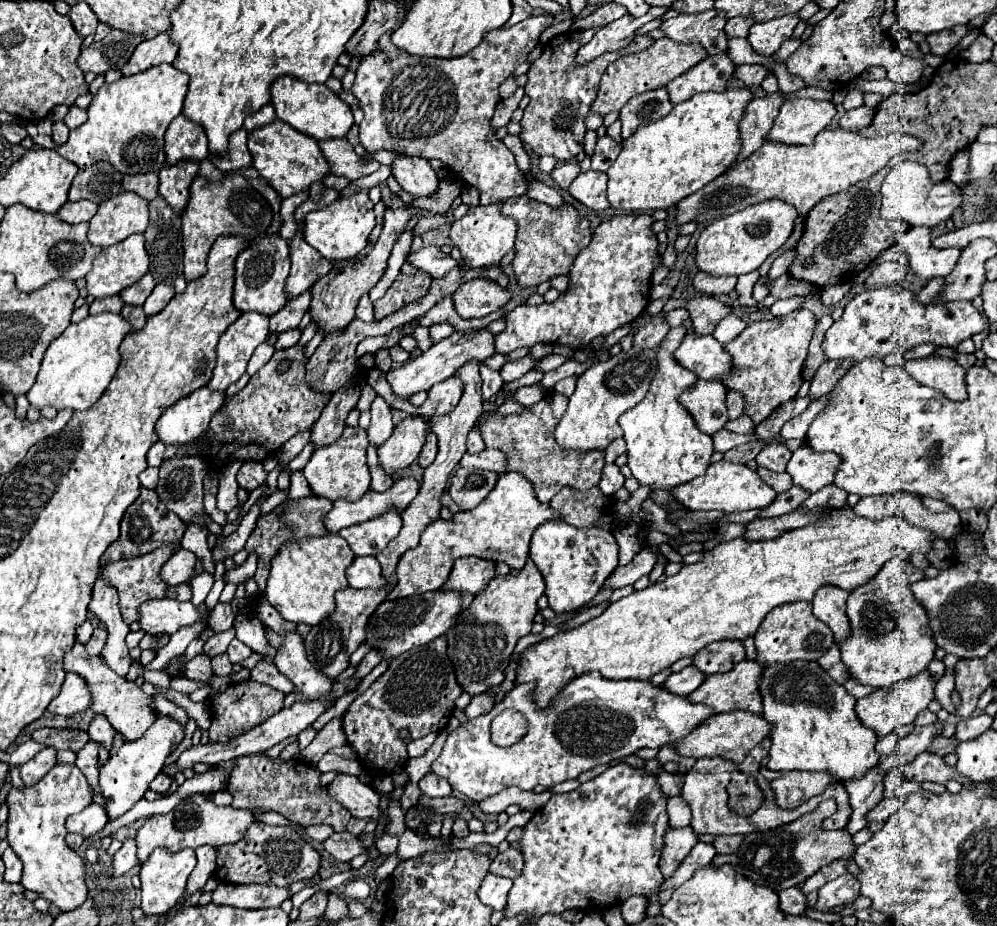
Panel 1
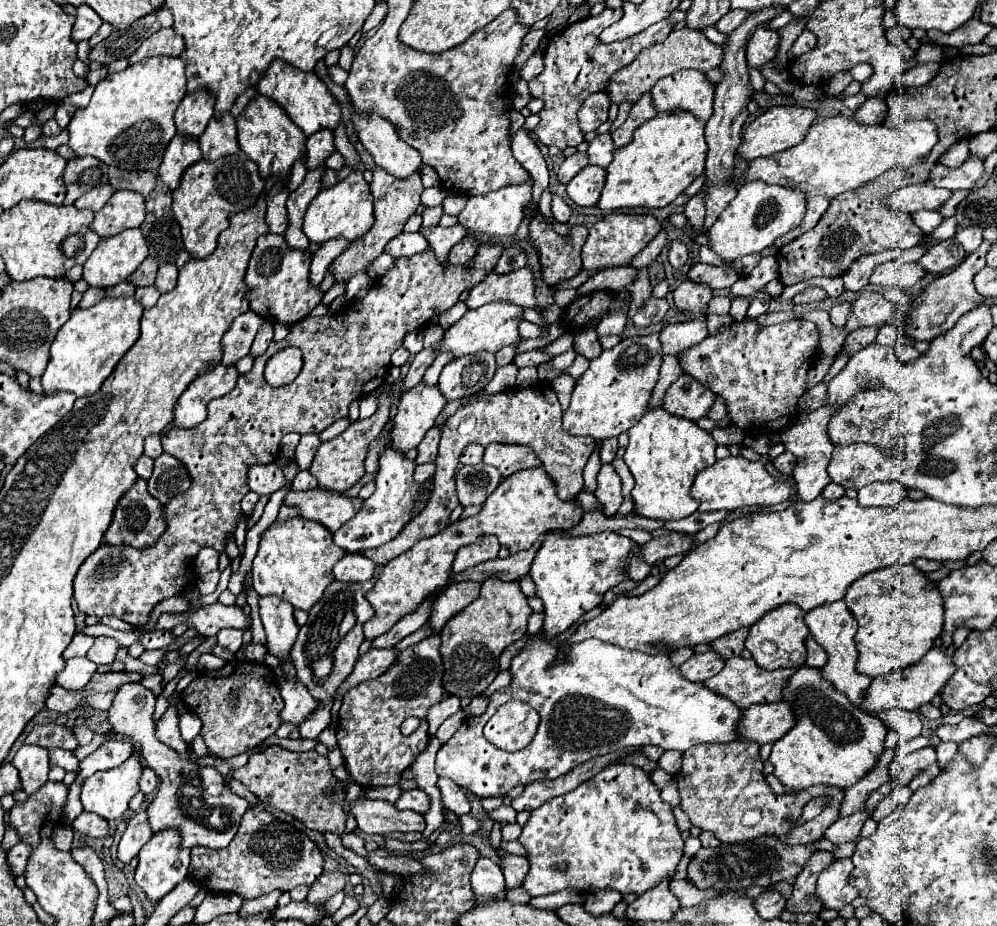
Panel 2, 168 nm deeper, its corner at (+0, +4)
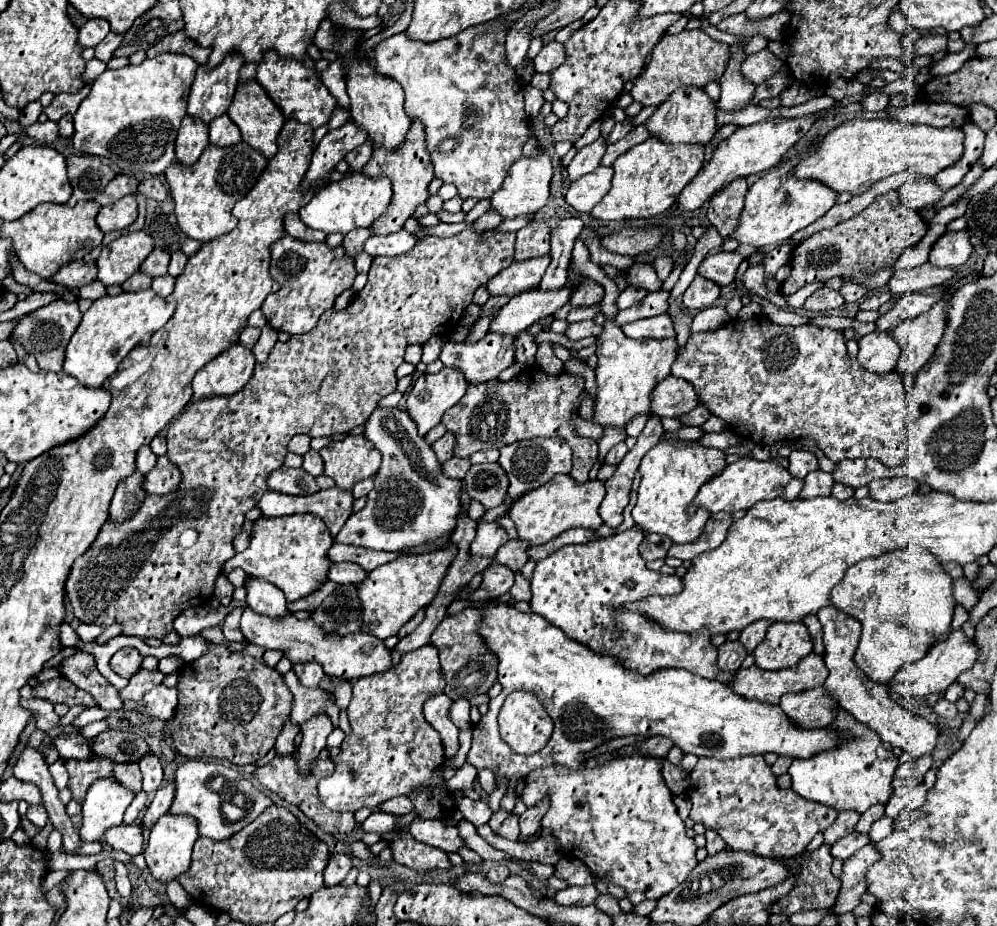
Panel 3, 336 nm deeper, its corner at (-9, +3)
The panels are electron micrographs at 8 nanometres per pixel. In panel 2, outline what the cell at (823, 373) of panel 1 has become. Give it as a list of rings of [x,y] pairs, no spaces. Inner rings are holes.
[[[859,328],[859,330],[851,332],[851,334],[845,338],[845,342],[843,342],[841,354],[853,356],[853,354],[859,352],[861,348],[873,344],[873,342],[875,342],[875,336],[877,336],[877,330],[875,330],[875,328]]]

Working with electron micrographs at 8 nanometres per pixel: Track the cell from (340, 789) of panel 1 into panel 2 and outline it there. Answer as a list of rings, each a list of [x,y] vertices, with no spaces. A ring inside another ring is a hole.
[[[359,796],[349,802],[351,814],[357,820],[357,828],[365,834],[389,834],[389,832],[423,832],[423,814],[413,810],[397,810],[387,800],[369,800]]]

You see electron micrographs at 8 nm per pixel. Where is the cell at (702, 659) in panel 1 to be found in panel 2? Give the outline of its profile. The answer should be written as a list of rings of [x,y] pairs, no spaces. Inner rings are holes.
[[[741,628],[739,632],[731,632],[723,638],[719,638],[719,642],[711,642],[711,650],[721,656],[723,660],[733,658],[733,656],[741,656],[741,652],[745,650],[745,638],[747,638],[749,630]]]

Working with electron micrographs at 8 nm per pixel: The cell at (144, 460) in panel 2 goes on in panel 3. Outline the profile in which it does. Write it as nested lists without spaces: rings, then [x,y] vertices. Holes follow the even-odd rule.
[[[148,445],[140,447],[136,453],[136,469],[140,473],[148,473],[154,467],[154,463],[156,463],[156,455],[152,453],[152,449]]]

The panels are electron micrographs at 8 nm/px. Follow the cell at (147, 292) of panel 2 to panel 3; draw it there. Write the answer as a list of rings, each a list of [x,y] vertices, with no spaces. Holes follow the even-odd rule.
[[[168,275],[156,277],[156,279],[152,281],[152,289],[154,289],[160,297],[168,297],[168,295],[172,293],[172,289],[174,289],[174,277],[168,277]]]

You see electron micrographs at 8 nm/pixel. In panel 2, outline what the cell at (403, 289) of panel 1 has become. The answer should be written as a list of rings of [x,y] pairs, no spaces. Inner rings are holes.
[[[481,244],[469,266],[449,264],[447,268],[439,266],[431,248],[411,258],[399,258],[395,266],[385,276],[381,276],[381,280],[373,284],[373,288],[363,300],[350,303],[345,312],[337,314],[337,318],[325,318],[325,316],[303,318],[299,324],[293,324],[293,330],[285,340],[269,344],[269,346],[305,346],[305,366],[291,384],[273,388],[265,382],[263,368],[265,368],[269,354],[263,354],[255,358],[255,364],[247,374],[239,376],[231,394],[225,394],[209,402],[209,414],[199,426],[195,426],[193,430],[169,428],[163,434],[163,450],[179,458],[187,466],[193,478],[193,486],[185,494],[179,494],[171,498],[169,504],[165,504],[167,530],[157,540],[155,546],[145,548],[145,550],[135,550],[135,548],[125,548],[125,546],[103,544],[83,562],[83,566],[79,568],[75,576],[75,600],[79,604],[79,610],[91,616],[97,616],[97,618],[115,616],[115,618],[129,622],[135,628],[145,626],[157,602],[161,602],[163,598],[175,596],[183,590],[183,586],[189,586],[189,580],[195,576],[193,568],[189,566],[189,560],[193,560],[203,546],[211,546],[217,552],[225,548],[225,538],[229,532],[235,530],[235,524],[241,514],[239,502],[249,492],[245,468],[253,464],[275,462],[279,456],[279,442],[285,434],[323,432],[335,420],[347,416],[349,404],[353,400],[371,394],[385,382],[385,372],[391,368],[391,354],[401,346],[403,336],[411,330],[425,328],[429,324],[429,318],[435,312],[449,310],[459,300],[459,294],[465,288],[475,286],[493,270],[501,252],[503,252],[501,246]]]

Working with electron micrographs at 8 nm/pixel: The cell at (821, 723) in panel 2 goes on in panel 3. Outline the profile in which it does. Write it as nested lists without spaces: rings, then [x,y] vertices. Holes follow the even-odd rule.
[[[844,709],[838,711],[838,719],[832,727],[840,733],[840,745],[832,751],[814,755],[810,759],[796,759],[790,765],[792,789],[808,801],[830,805],[836,811],[864,813],[872,805],[886,805],[892,797],[892,777],[898,767],[898,759],[892,753],[892,745],[882,743],[878,733],[858,723]]]

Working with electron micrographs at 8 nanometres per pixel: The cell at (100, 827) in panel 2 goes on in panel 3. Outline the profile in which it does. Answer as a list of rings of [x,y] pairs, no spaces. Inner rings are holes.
[[[120,825],[120,827],[112,827],[104,833],[106,843],[112,849],[120,849],[126,851],[128,855],[140,855],[144,849],[144,835],[142,835],[142,827],[140,825]]]

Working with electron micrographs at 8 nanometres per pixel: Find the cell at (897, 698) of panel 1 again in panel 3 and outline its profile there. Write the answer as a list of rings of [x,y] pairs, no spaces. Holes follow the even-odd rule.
[[[962,629],[950,631],[948,637],[944,641],[934,643],[932,649],[928,651],[928,655],[924,655],[920,661],[904,665],[892,677],[890,687],[892,687],[892,691],[898,691],[902,695],[912,695],[912,697],[920,697],[920,699],[930,693],[936,693],[936,691],[946,691],[946,687],[952,685],[962,671],[970,669],[976,663],[978,653],[980,653],[978,645],[974,643],[974,639],[968,639]]]

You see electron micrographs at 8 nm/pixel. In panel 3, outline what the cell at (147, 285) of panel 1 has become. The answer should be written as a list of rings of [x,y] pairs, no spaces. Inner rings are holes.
[[[154,249],[148,259],[142,263],[140,271],[148,273],[150,277],[160,277],[166,273],[168,269],[168,263],[170,263],[170,253],[164,251],[164,249]]]

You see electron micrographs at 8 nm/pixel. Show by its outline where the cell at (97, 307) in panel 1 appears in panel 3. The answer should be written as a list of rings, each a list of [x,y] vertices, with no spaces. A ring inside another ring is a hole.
[[[136,271],[128,281],[122,283],[122,289],[124,289],[124,291],[140,291],[140,289],[148,289],[150,283],[152,283],[152,279],[150,279],[146,273]]]

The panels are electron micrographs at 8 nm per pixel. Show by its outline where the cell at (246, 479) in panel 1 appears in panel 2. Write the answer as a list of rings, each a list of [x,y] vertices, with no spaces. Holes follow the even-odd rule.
[[[271,462],[261,466],[251,466],[247,482],[253,492],[263,496],[263,494],[273,494],[275,490],[279,490],[285,484],[285,476],[281,468],[275,462]]]

